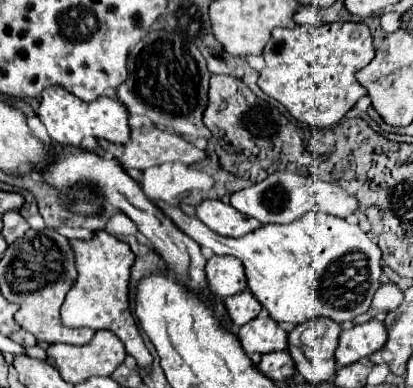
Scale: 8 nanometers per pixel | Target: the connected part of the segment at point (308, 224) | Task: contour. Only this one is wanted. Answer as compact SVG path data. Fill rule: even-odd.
M154 201L156 207L188 237L192 237L196 243L202 247L212 249L216 255L234 255L236 259L242 261L246 269L246 279L250 291L256 295L256 299L262 303L264 309L268 309L270 317L276 321L288 321L294 325L300 325L304 321L316 319L316 317L328 317L332 321L344 323L352 321L356 315L366 313L370 307L370 301L380 287L380 249L372 239L358 227L348 223L346 219L328 215L328 213L306 213L302 219L286 225L262 225L260 229L240 237L240 239L230 239L222 237L214 231L210 231L200 219L186 215L180 207L174 205L164 205L162 201Z

